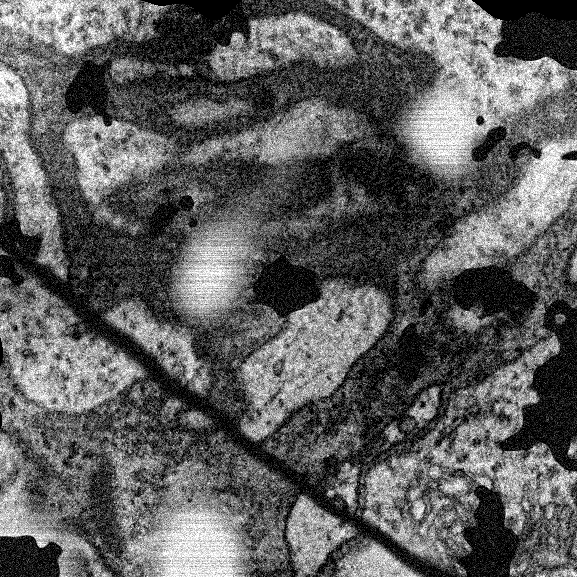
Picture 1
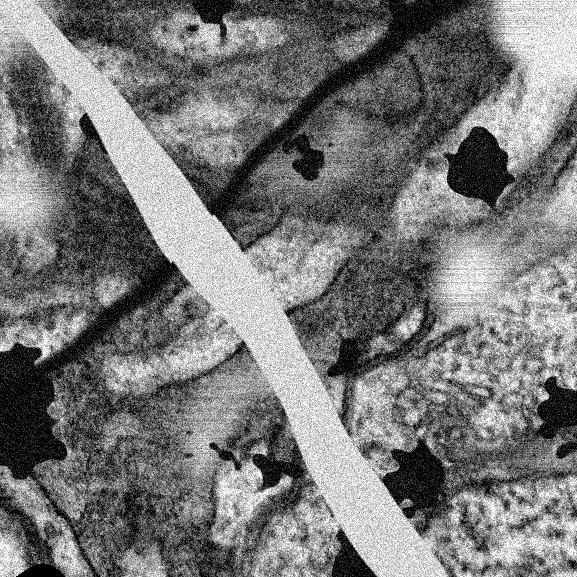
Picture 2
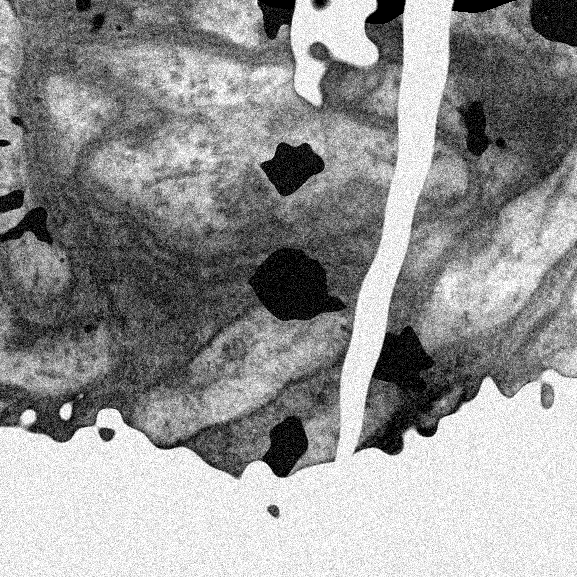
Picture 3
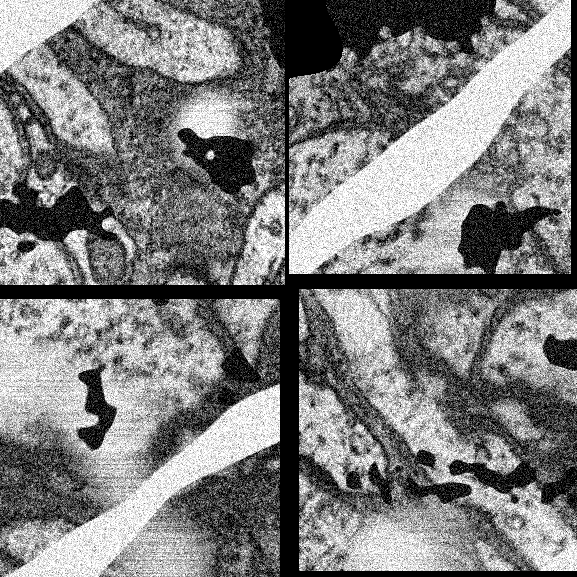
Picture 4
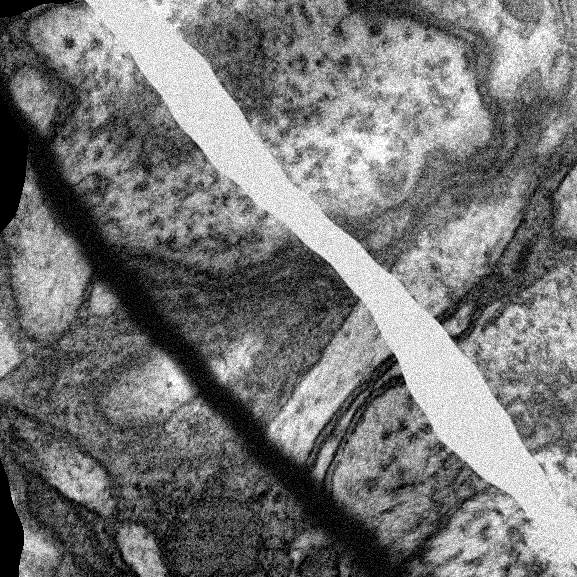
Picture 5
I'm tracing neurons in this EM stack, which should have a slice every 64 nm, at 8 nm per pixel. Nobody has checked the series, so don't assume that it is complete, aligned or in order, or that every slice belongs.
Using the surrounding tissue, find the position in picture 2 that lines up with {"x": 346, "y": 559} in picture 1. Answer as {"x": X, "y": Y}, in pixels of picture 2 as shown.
{"x": 272, "y": 514}

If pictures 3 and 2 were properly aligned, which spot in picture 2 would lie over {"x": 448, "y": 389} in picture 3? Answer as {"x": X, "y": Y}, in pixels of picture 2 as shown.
{"x": 407, "y": 315}

